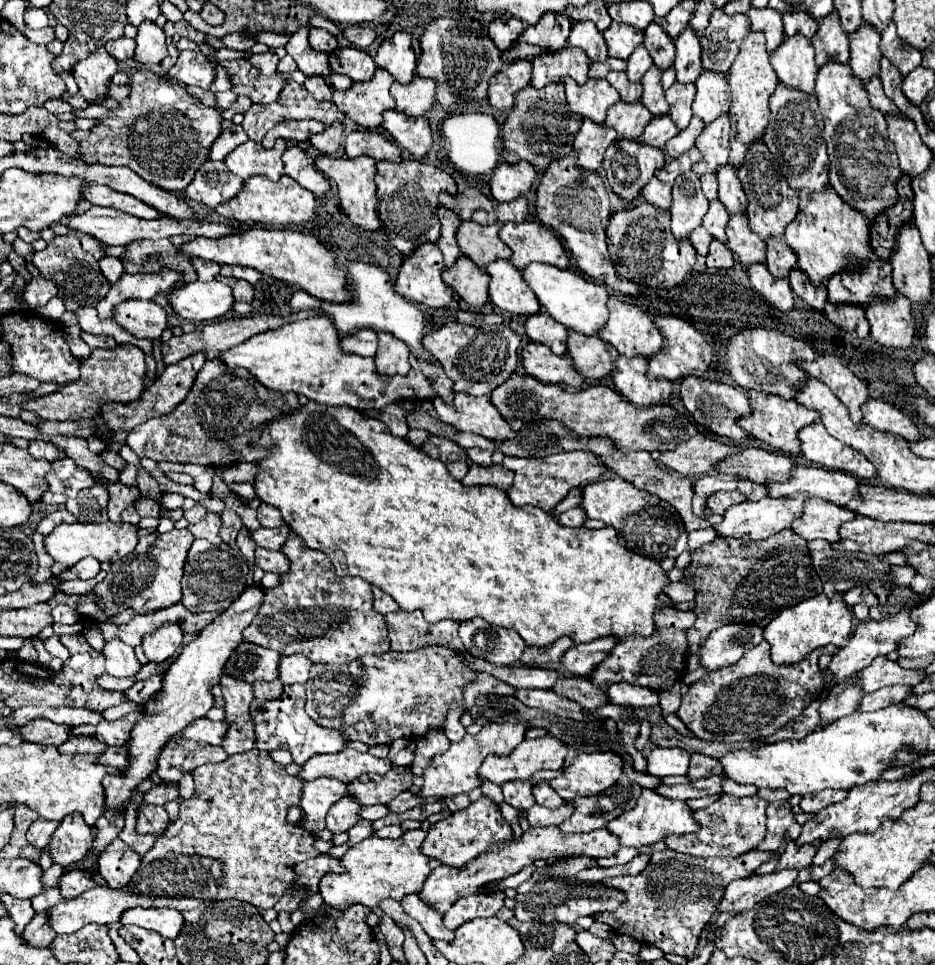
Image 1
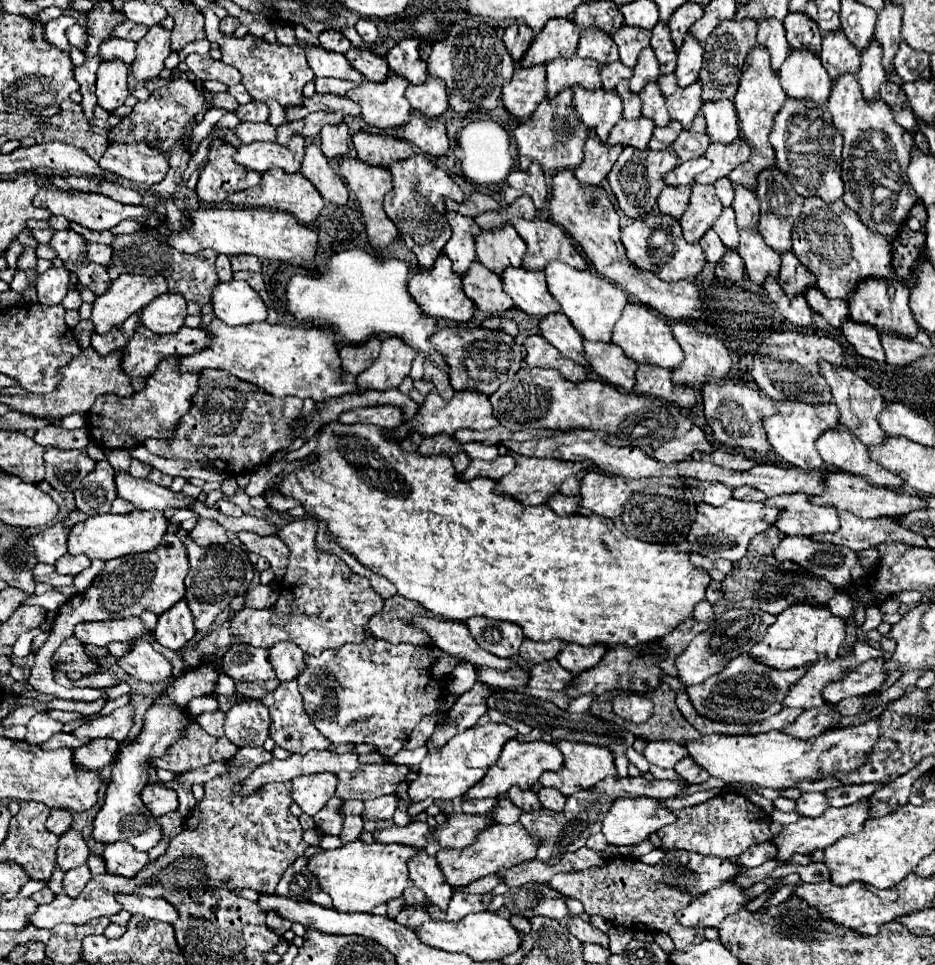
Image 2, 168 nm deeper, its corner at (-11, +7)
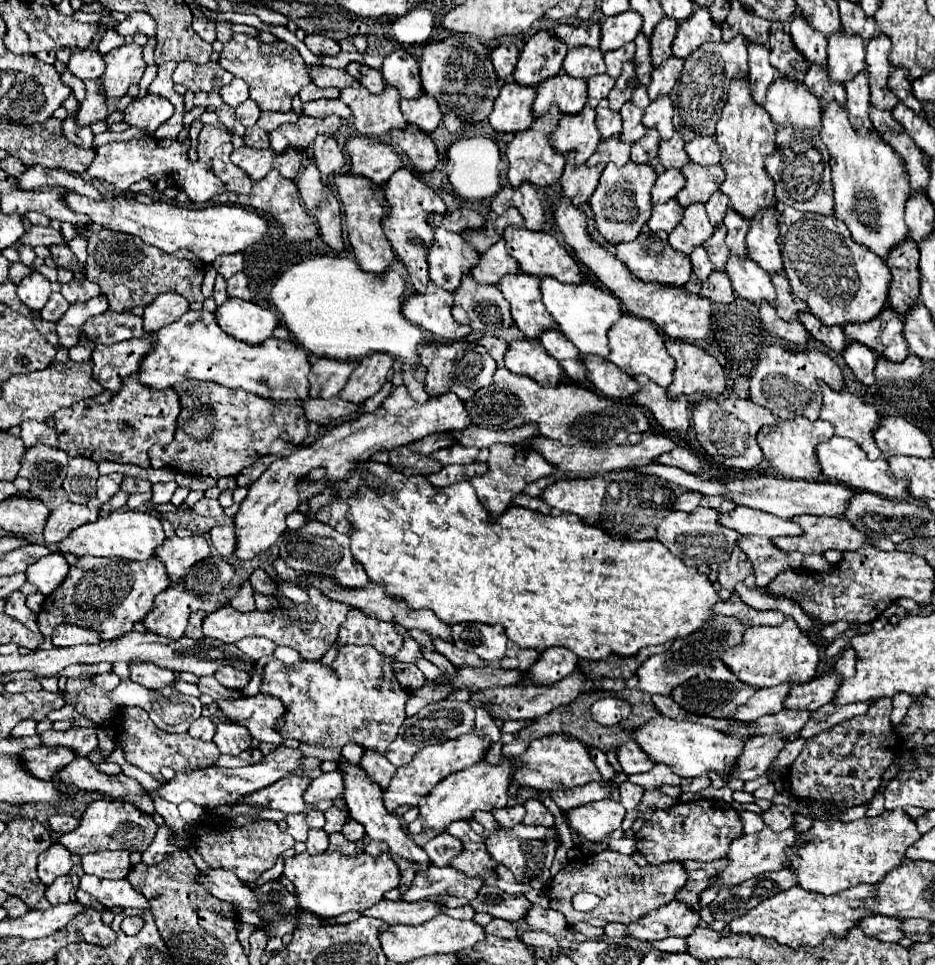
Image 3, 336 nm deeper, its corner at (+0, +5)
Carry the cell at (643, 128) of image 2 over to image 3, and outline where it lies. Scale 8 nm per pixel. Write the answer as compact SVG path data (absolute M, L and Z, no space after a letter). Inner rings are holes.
M609 138L599 142L595 154L589 158L589 162L585 162L587 166L595 166L595 164L607 164L613 162L615 166L625 166L629 162L629 150L631 144L625 144L617 138Z

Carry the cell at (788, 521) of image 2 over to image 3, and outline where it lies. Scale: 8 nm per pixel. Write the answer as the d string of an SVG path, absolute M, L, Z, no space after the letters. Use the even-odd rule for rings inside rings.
M735 506L731 512L719 514L719 522L739 534L759 534L767 538L775 536L799 536L803 530L791 520L777 518L773 514Z

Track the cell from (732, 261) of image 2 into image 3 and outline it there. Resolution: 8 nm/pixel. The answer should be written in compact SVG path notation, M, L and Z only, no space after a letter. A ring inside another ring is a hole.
M713 272L707 278L707 282L701 286L699 294L703 298L709 298L711 302L717 302L717 304L729 304L735 300L729 276L725 272Z

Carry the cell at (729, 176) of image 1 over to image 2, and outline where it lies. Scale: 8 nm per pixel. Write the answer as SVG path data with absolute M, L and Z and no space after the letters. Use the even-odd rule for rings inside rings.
M734 186L732 208L736 212L738 228L758 228L760 202L756 200L756 192L748 192L748 188Z

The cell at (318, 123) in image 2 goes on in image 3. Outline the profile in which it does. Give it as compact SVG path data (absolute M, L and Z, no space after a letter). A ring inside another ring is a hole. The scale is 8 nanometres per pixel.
M303 114L295 124L283 124L281 128L275 129L275 132L269 133L270 148L277 153L283 152L285 148L307 150L319 134L335 136L339 128L341 118L337 116L311 118Z

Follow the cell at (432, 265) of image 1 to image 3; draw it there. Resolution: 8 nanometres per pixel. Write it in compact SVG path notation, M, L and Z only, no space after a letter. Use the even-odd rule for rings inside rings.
M431 280L424 294L413 294L403 302L403 316L415 326L449 342L459 342L469 336L471 326L459 324L451 316L454 295L437 287Z

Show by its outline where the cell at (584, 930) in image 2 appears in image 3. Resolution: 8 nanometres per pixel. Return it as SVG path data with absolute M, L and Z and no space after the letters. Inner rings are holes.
M529 906L525 914L525 922L535 928L535 930L545 930L549 934L565 934L567 932L567 922L561 912L543 908L543 906Z

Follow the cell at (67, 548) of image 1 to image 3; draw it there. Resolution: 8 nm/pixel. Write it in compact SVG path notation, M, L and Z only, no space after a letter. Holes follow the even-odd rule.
M117 510L101 514L95 522L83 524L73 530L61 544L59 552L71 552L75 556L117 556L125 560L147 560L153 556L155 548L165 540L159 518L141 510Z

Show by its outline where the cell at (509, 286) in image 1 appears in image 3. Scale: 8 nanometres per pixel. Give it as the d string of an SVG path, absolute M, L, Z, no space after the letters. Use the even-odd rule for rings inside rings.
M507 274L499 282L503 296L511 304L513 322L527 338L539 338L541 330L557 328L557 322L541 302L539 282L541 278L529 274Z

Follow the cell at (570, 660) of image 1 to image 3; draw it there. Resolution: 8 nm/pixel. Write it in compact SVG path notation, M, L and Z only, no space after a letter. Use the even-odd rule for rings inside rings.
M547 648L541 652L539 660L527 670L533 674L533 682L523 682L521 686L549 686L567 674L577 670L577 656L567 648Z

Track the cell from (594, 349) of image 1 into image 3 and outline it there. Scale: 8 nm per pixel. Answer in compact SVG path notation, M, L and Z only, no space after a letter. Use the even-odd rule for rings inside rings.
M581 356L581 358L589 370L589 380L599 392L603 392L603 396L625 400L631 398L641 388L635 378L629 378L629 374L621 372L617 366L613 366L613 362L599 356Z

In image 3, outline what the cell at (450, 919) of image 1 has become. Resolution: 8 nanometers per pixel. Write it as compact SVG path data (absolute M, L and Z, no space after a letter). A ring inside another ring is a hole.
M381 900L363 912L363 916L379 918L387 926L391 926L391 924L405 924L405 926L413 924L415 926L415 924L423 924L423 922L431 920L437 914L439 914L439 904L429 902L429 900L419 900L419 902Z

